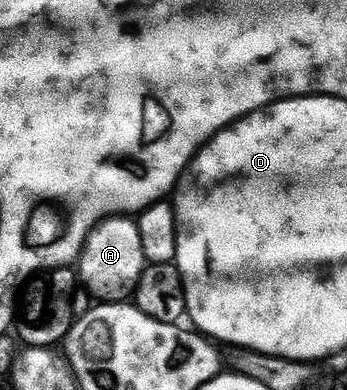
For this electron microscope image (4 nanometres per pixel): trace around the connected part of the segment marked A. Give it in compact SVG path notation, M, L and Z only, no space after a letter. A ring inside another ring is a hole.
M130 216L105 218L86 238L81 255L76 263L76 271L82 277L81 285L90 293L91 299L99 303L125 302L133 299L140 276L148 263L144 256L144 246L140 244L137 221Z

